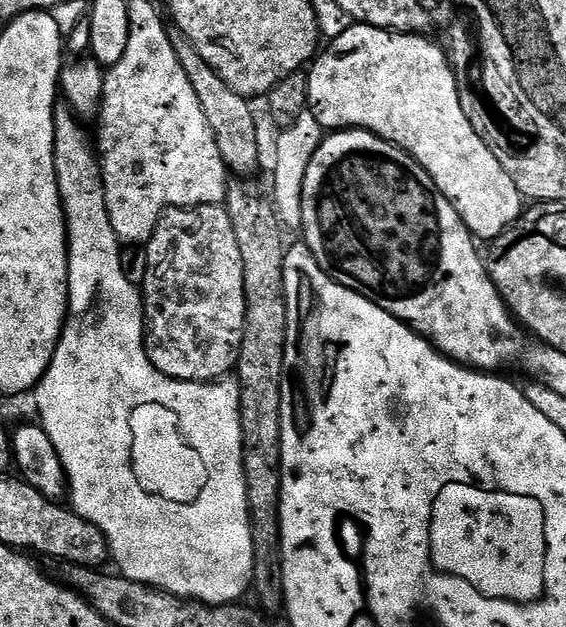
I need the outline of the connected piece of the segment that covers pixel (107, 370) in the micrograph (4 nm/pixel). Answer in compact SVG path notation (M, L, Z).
M59 105L55 108L55 172L57 173L57 181L59 182L59 196L63 202L63 212L67 218L67 256L69 257L69 273L67 274L67 297L69 300L69 314L67 322L63 326L63 336L59 339L59 344L55 350L55 356L51 359L51 368L43 375L43 380L39 382L37 390L34 392L35 403L39 406L38 422L45 429L45 433L49 433L49 441L53 441L53 449L57 449L57 457L63 466L63 474L67 477L67 485L69 488L70 510L81 516L85 521L89 521L93 525L97 525L97 529L101 529L101 533L106 537L109 544L109 555L117 566L118 574L125 579L132 579L134 583L143 583L146 587L158 587L160 591L167 591L171 595L180 595L182 599L190 599L206 603L208 605L231 605L242 597L246 591L252 590L253 584L253 533L251 532L251 514L249 513L249 497L247 496L247 477L243 468L243 421L242 412L239 411L239 384L235 381L216 381L213 383L182 383L179 379L170 379L165 373L158 371L151 359L147 356L145 346L145 304L140 288L136 284L129 281L129 277L125 277L125 273L121 269L121 240L115 235L113 225L109 221L109 213L105 205L105 189L103 188L103 169L99 166L99 157L97 154L96 144L89 136L83 132L84 124L73 114L71 108L67 105Z

